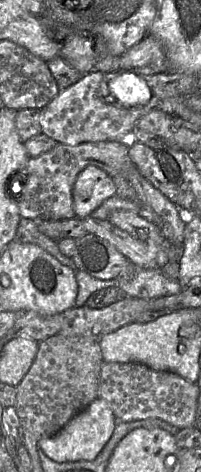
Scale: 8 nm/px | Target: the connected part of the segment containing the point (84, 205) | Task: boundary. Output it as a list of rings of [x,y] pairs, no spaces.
[[[90,165],[75,180],[72,199],[77,218],[89,217],[108,198],[116,195],[113,178],[102,168]]]

